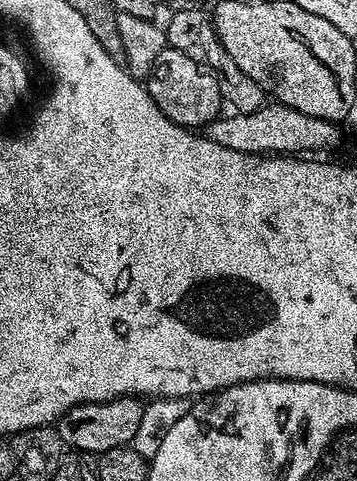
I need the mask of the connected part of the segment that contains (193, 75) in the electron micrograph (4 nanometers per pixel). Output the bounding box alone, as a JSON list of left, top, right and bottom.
[145,49,225,128]

